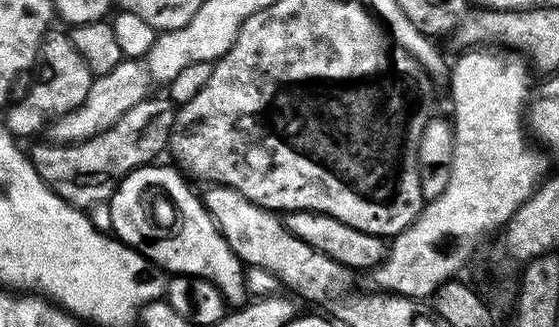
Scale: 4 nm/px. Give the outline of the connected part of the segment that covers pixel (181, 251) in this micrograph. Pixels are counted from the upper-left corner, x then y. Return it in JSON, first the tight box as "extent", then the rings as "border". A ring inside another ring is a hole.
{"extent":[106,163,245,302],"border":[[[160,163],[142,165],[119,178],[106,205],[112,216],[111,232],[128,246],[153,241],[153,259],[165,261],[173,274],[211,281],[229,302],[243,302],[245,266],[183,177],[168,165],[156,164]]]}

